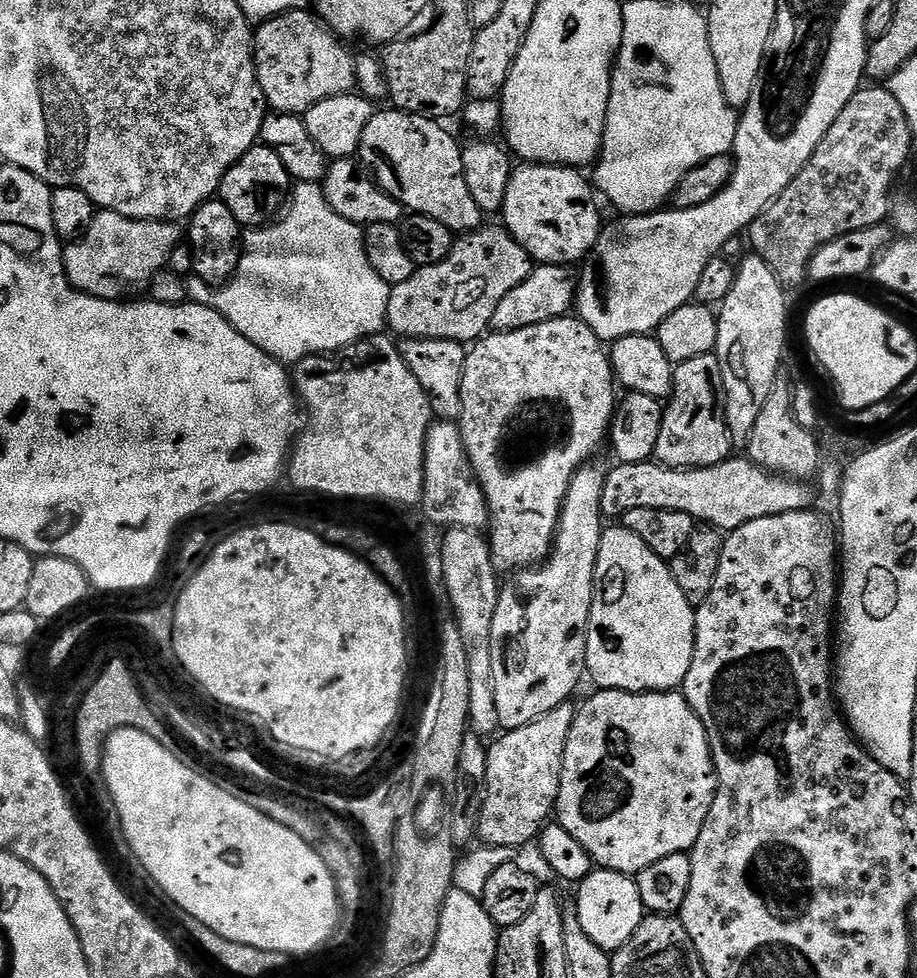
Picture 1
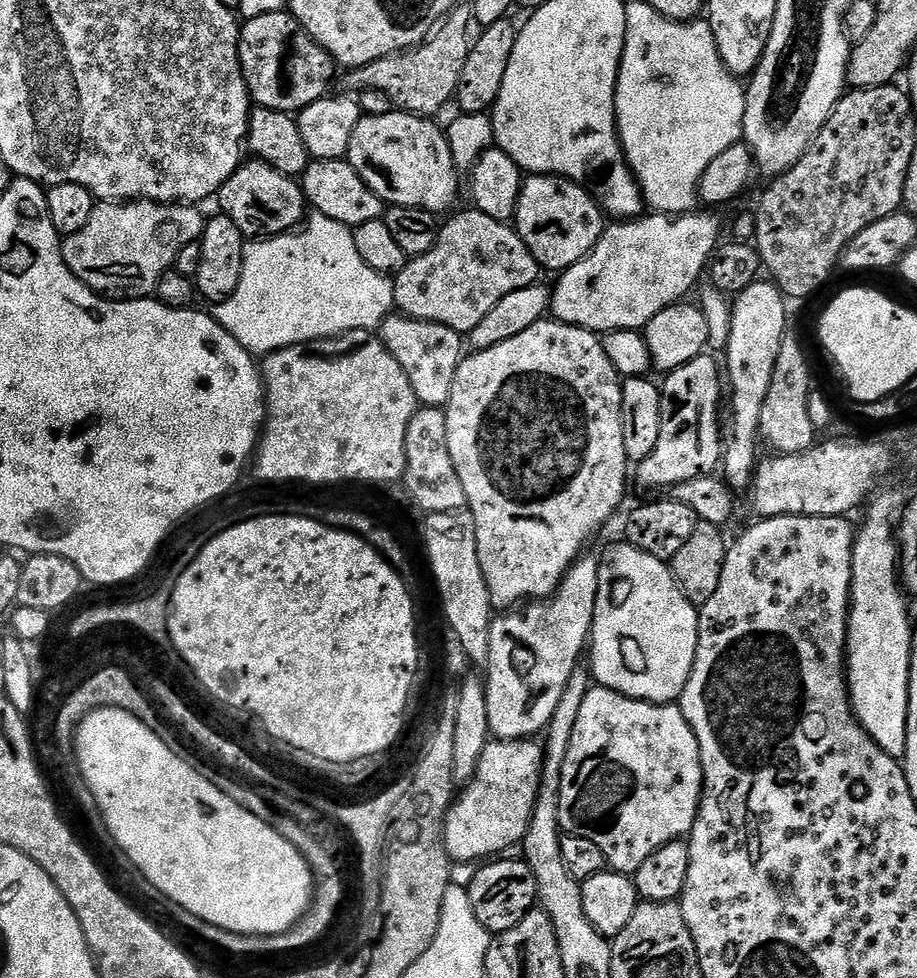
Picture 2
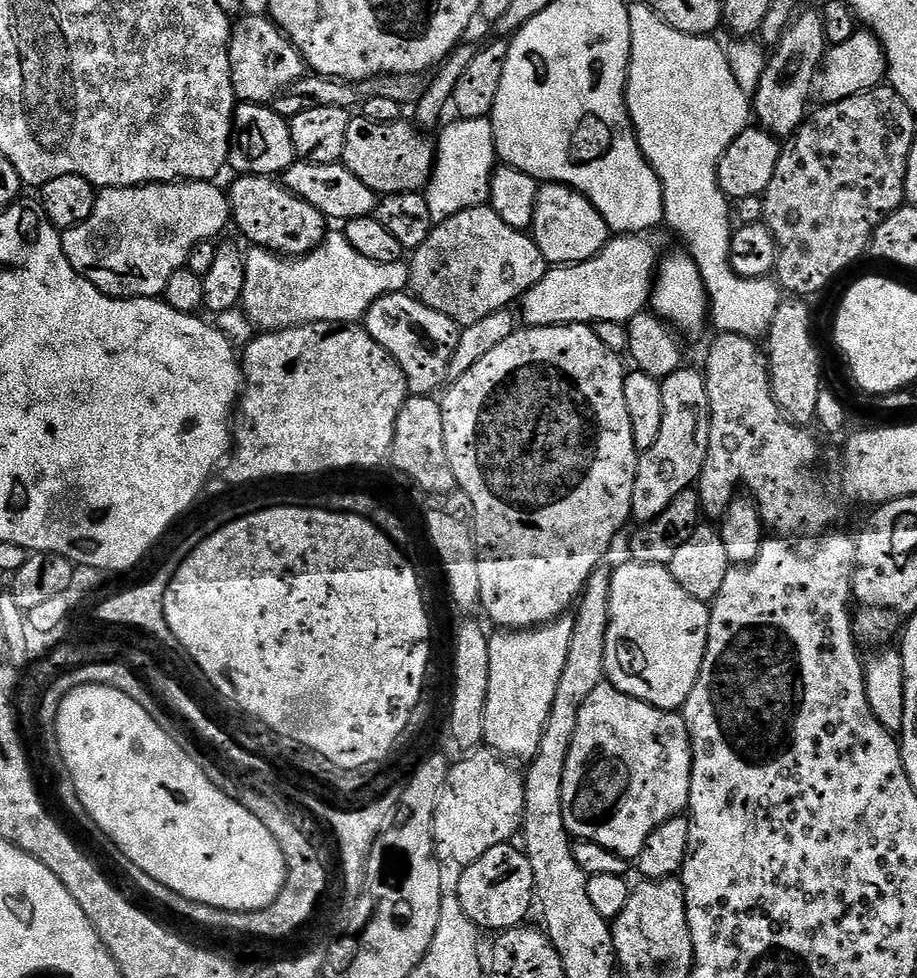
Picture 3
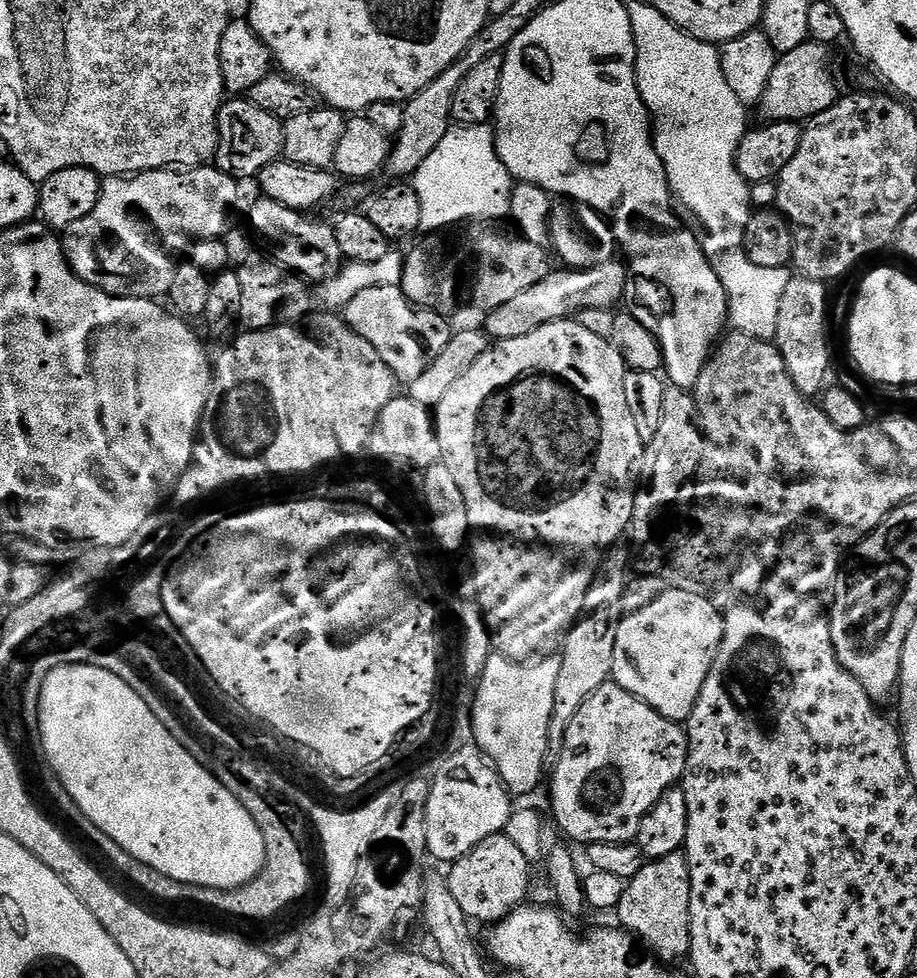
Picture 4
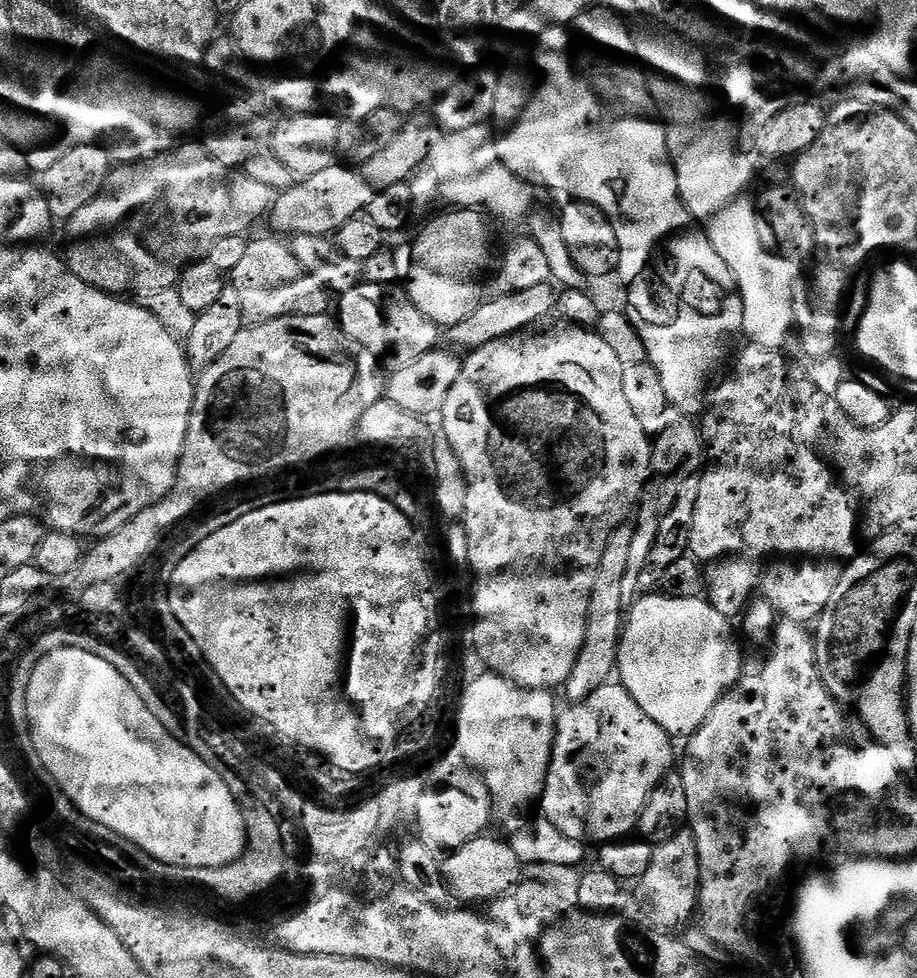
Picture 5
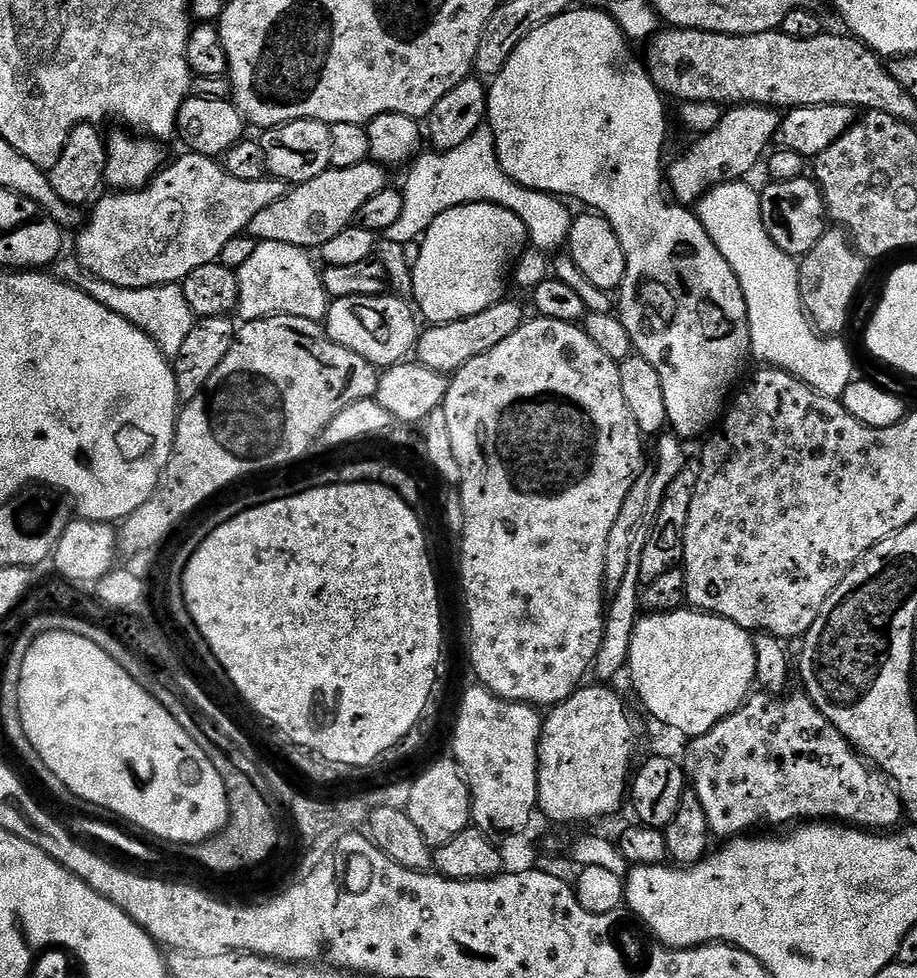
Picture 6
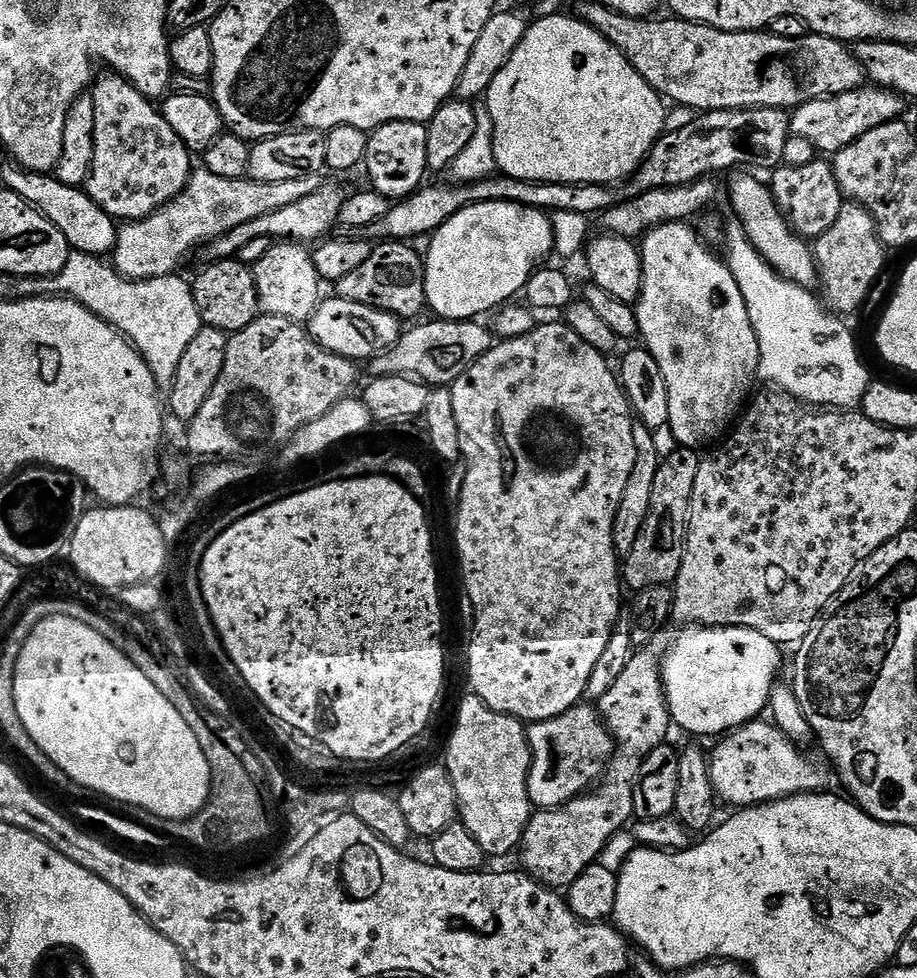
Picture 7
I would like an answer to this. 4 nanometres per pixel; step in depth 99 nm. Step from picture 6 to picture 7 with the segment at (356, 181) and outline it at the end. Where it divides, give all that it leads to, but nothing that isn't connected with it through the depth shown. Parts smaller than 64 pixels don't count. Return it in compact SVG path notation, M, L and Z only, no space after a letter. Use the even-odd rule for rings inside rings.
M328 182L321 183L320 188L314 190L314 194L306 194L306 198L301 198L298 202L290 202L290 206L282 206L280 210L274 210L270 214L262 214L262 218L242 222L242 226L234 226L234 230L209 240L206 245L207 259L214 261L236 258L239 251L242 250L242 246L249 244L254 238L264 238L266 236L272 242L319 241L331 233L328 231L332 227L334 229L337 227L345 195L345 189L340 189L338 185L328 184Z

